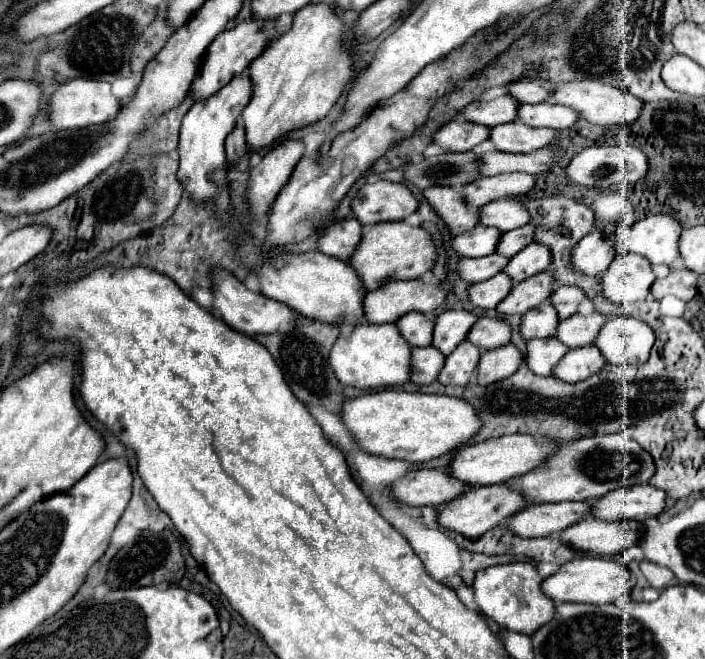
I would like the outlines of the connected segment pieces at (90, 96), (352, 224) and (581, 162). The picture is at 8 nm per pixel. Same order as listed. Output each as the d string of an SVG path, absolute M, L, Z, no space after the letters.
M72 78L62 82L56 92L50 96L46 106L46 118L56 128L84 128L92 124L104 124L116 118L120 110L120 102L112 96L110 84L92 80L92 78Z
M346 218L340 222L332 222L328 228L324 228L318 238L318 244L320 252L340 260L348 260L350 250L356 248L360 238L362 238L360 222L356 218Z
M590 146L578 152L566 166L566 176L580 186L612 186L622 182L638 182L648 170L648 160L640 148L634 146Z

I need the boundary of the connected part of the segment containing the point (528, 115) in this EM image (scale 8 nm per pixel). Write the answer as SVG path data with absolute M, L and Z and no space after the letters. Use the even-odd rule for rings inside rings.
M540 102L540 104L520 104L518 106L518 118L526 126L532 128L552 128L552 130L564 130L570 128L578 120L578 112L552 104L552 102Z

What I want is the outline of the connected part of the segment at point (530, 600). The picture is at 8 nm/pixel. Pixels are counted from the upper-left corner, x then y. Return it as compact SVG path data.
M514 562L514 564L484 568L476 574L476 580L474 580L474 600L480 612L490 620L494 620L500 628L530 636L544 626L554 616L554 610L556 610L554 602L550 602L550 598L546 598L540 590L542 580L544 578L528 562Z

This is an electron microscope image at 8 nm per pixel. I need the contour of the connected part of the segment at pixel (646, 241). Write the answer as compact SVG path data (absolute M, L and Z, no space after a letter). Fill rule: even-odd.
M656 214L632 226L620 224L614 234L614 246L618 254L640 254L652 264L672 264L680 260L680 232L678 220L670 214Z

